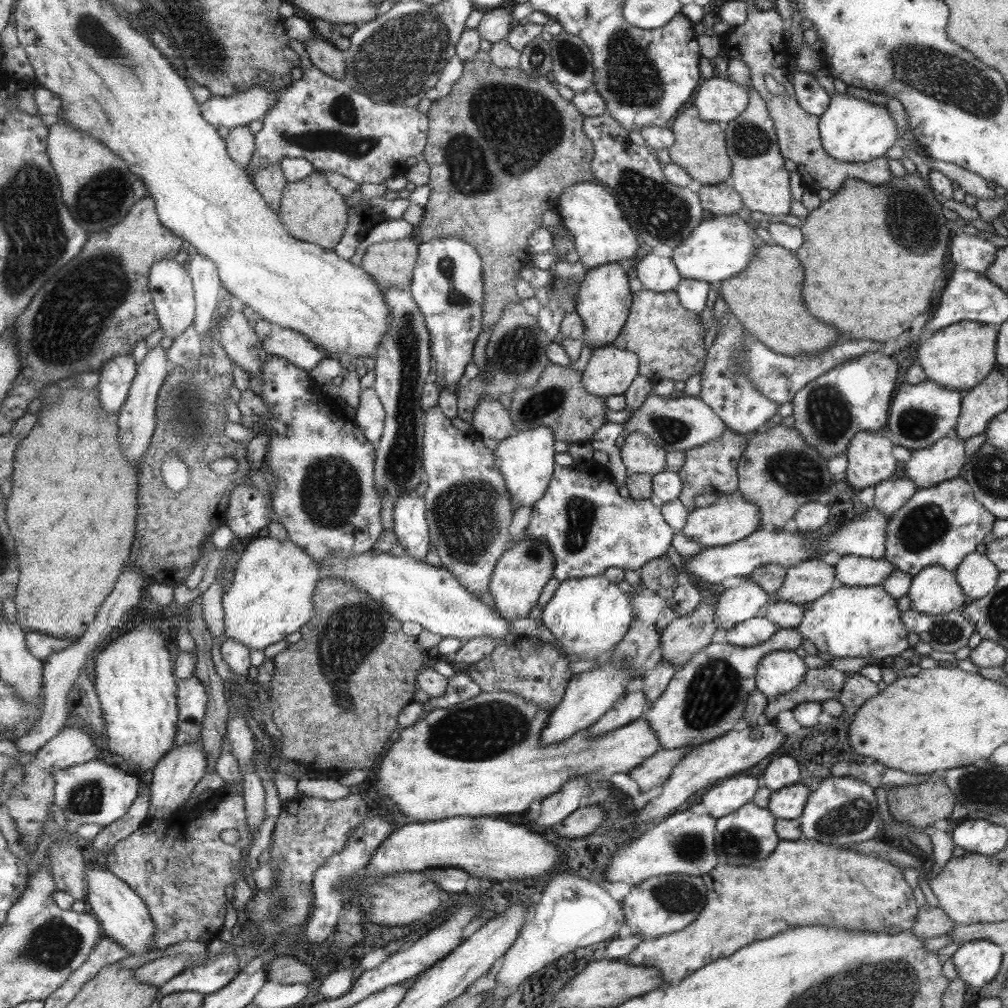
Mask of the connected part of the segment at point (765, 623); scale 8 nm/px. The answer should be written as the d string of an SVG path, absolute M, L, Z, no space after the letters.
M755 616L724 630L724 642L738 647L757 646L776 634L777 629L777 623L773 620Z

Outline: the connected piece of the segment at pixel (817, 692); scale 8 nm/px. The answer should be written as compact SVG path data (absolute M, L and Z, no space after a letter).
M821 667L809 670L804 675L804 679L789 693L781 694L777 700L770 699L765 715L764 722L773 722L773 719L782 710L791 710L794 706L801 704L802 701L816 702L825 698L835 698L836 693L841 690L845 682L845 674L838 672L830 667Z

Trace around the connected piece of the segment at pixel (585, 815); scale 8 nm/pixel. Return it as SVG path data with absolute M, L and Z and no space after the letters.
M587 805L586 807L577 807L570 812L562 821L552 824L547 834L551 835L554 830L556 835L565 836L565 838L579 838L579 836L587 836L594 831L595 826L601 824L601 820L605 818L605 808L595 805Z

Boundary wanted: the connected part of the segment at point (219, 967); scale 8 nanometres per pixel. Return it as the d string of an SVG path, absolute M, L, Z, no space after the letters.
M235 950L213 955L205 964L190 968L170 978L156 990L156 997L172 992L197 992L208 995L221 990L237 974Z

